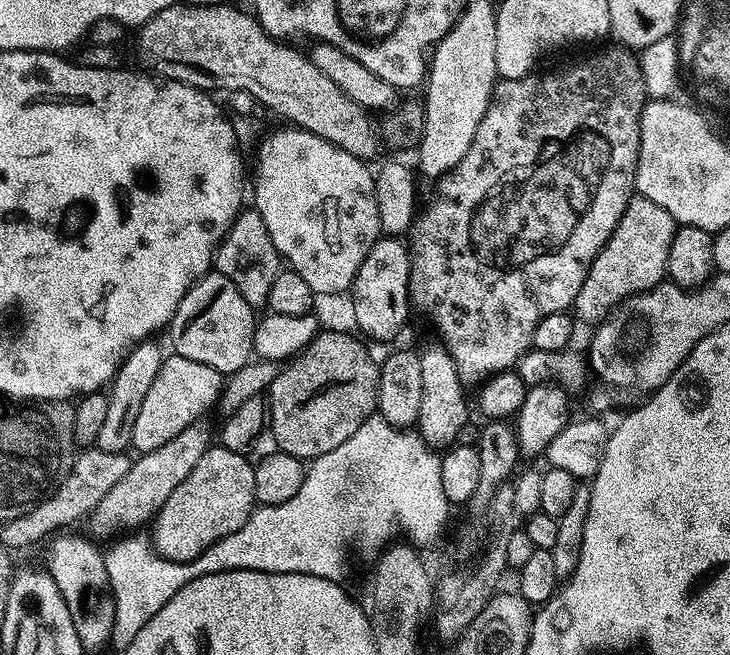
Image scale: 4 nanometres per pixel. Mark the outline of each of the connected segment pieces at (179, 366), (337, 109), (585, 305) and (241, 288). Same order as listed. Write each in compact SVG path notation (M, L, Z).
M175 354L165 355L162 366L158 370L158 378L150 385L146 399L142 402L142 410L138 410L138 422L134 422L132 448L143 454L150 450L158 450L158 446L166 446L174 434L182 434L186 426L197 423L208 407L215 405L220 398L222 374L210 366L202 366L202 362L194 362L190 358L182 358Z
M173 2L166 10L158 10L154 18L139 25L136 36L136 52L143 67L149 73L164 80L177 80L201 90L225 88L228 92L249 92L260 104L265 104L272 112L285 116L289 125L302 128L304 131L346 150L346 154L354 154L354 158L372 162L376 151L381 151L382 141L374 127L369 113L358 102L346 98L334 82L318 70L311 55L291 48L291 43L281 42L275 36L269 36L251 11L243 12L240 8L231 8L224 2L214 6L194 6L190 2Z
M639 194L633 195L614 234L594 258L586 274L586 282L582 282L582 290L578 290L574 305L575 315L580 315L589 326L595 326L608 313L619 308L624 300L629 300L631 296L638 296L642 292L649 292L661 283L668 271L668 255L677 227L675 218L662 206L658 206L650 198Z
M244 210L236 217L216 249L214 268L226 278L230 278L234 286L238 286L238 294L246 298L253 310L263 309L267 305L270 286L274 286L274 278L278 278L282 271L282 257L270 238L270 230L266 230L266 222L262 222L260 212Z

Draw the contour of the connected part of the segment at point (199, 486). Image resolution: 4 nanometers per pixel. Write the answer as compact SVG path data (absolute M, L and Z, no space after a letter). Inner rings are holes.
M223 446L208 447L194 470L190 470L190 474L178 482L170 498L166 498L154 517L150 543L156 555L184 564L201 556L210 546L214 546L214 542L226 538L226 534L234 534L234 530L252 517L257 502L254 464L248 459L245 453Z

